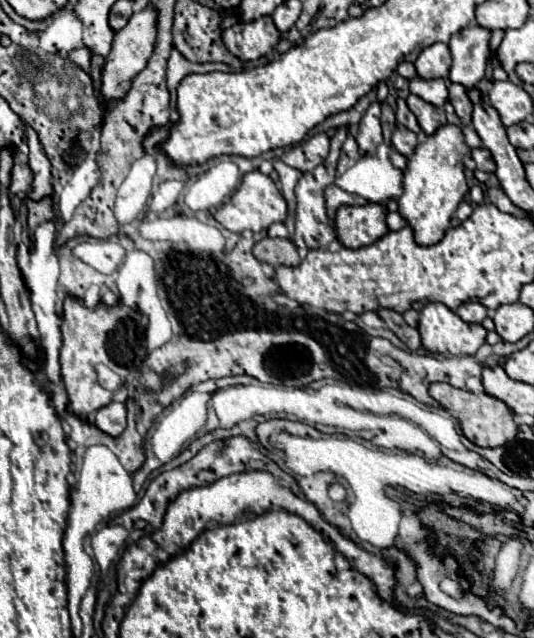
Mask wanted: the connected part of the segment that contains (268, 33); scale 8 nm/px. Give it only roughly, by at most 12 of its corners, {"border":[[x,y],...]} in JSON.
{"border":[[271,17],[239,21],[223,31],[225,47],[253,61],[279,43]]}

